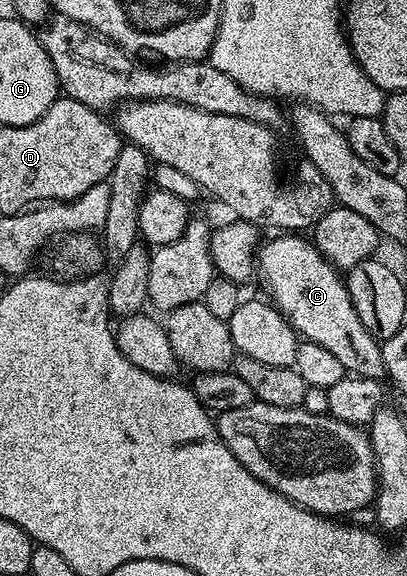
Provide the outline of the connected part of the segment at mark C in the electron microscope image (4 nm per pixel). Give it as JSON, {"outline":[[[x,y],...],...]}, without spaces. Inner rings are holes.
{"outline":[[[280,233],[275,237],[277,239],[257,250],[254,260],[255,274],[258,279],[260,275],[263,294],[272,306],[284,315],[301,340],[322,345],[322,349],[337,357],[349,374],[385,380],[383,348],[362,325],[354,301],[350,301],[345,276],[332,266],[311,238],[304,239],[308,237],[300,233]]]}

